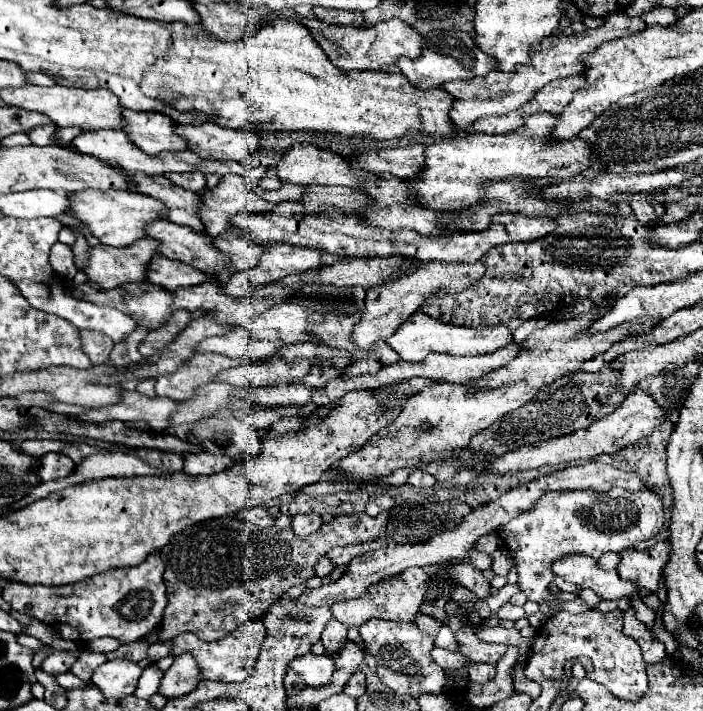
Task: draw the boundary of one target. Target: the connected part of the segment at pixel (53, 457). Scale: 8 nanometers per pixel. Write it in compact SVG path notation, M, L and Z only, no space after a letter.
M47 453L45 457L41 457L41 467L35 469L33 473L41 481L51 481L51 479L69 477L75 471L75 467L77 465L65 453Z

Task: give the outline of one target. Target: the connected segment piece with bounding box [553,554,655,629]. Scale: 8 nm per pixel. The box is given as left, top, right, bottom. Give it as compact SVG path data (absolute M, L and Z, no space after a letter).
M579 554L567 556L567 559L553 565L555 575L563 577L569 583L575 583L579 589L591 589L601 599L621 599L627 597L635 609L635 617L645 623L649 629L655 625L655 611L649 609L639 597L639 587L621 581L615 571L597 569L597 561L591 557L579 557Z

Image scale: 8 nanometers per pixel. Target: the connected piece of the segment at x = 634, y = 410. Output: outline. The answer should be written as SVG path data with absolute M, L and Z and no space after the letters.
M635 389L625 397L625 401L611 415L607 415L599 421L593 421L587 429L579 429L569 435L539 441L535 445L527 445L517 451L505 453L503 457L487 457L489 471L515 473L515 471L525 471L525 469L537 469L541 465L559 465L559 463L569 463L569 461L577 461L577 459L589 459L589 457L595 457L601 453L615 453L615 451L623 449L625 445L635 443L637 439L649 435L655 427L659 427L665 421L665 415L667 415L665 409L661 409L653 401L653 397L649 397L641 389Z

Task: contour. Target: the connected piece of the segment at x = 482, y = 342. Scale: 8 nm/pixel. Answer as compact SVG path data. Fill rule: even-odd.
M421 311L413 313L391 337L387 337L387 345L399 353L405 361L421 361L429 353L449 353L449 355L485 355L493 353L497 349L503 349L505 345L513 343L513 333L509 333L509 327L499 325L477 325L477 327L459 327L451 323L437 321Z

